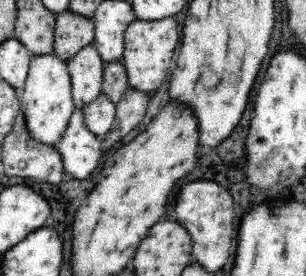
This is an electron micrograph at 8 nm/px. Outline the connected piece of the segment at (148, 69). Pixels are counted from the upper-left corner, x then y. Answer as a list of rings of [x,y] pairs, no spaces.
[[[173,17],[161,21],[133,21],[124,35],[124,51],[121,62],[125,64],[130,89],[137,92],[155,92],[169,75],[173,53],[179,45],[179,25]]]

